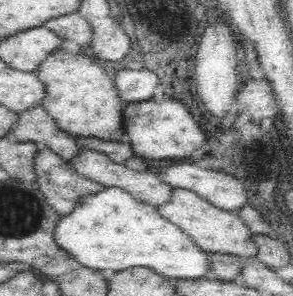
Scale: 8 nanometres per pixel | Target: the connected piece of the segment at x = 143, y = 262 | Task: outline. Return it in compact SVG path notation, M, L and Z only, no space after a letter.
M107 188L97 195L85 197L71 215L57 225L57 242L75 259L90 268L104 273L117 273L131 268L151 268L168 278L179 280L207 279L213 271L213 262L207 250L203 251L179 226L167 220L159 207L138 198L123 188Z

